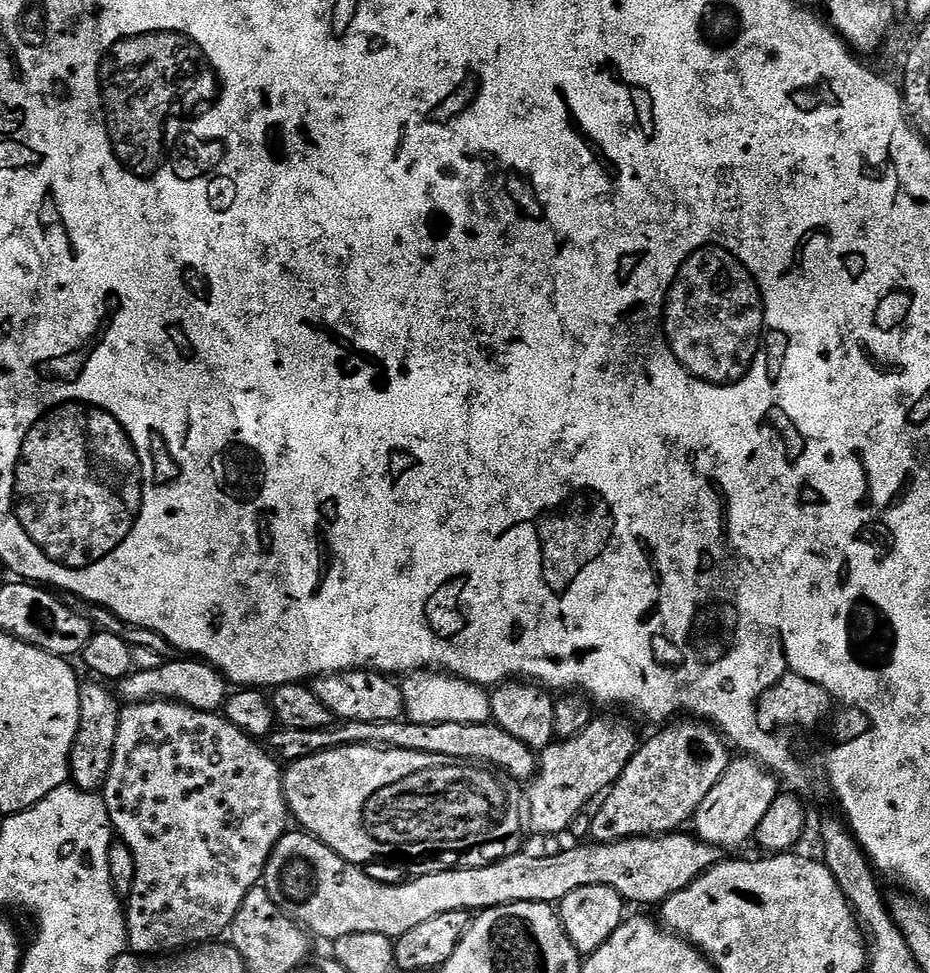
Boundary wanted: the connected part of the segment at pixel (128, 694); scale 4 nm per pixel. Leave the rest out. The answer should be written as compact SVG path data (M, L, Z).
M180 658L170 662L165 661L156 669L133 671L119 683L121 697L128 702L143 703L145 700L167 699L179 704L188 705L199 712L217 713L225 702L228 694L227 681L223 675L208 664L196 658Z

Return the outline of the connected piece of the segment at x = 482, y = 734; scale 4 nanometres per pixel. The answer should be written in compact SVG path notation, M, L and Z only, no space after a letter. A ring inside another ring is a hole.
M407 719L390 722L358 722L345 720L333 722L322 730L298 730L297 728L277 727L267 737L267 747L280 762L291 762L310 758L319 752L328 752L332 748L345 748L347 744L365 744L371 748L397 748L414 750L422 754L438 754L455 760L471 760L477 764L491 766L507 774L517 782L531 781L538 767L538 756L512 734L506 734L494 722L486 724L463 724L462 722L442 722L441 724L413 724Z

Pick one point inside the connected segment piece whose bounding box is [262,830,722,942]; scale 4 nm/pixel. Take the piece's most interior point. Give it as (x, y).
(327, 896)

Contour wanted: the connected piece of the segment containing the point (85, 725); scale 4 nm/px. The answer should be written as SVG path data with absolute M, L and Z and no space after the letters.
M85 683L80 690L80 725L68 759L68 775L71 783L84 792L99 793L110 774L110 762L114 762L114 742L118 742L122 704L104 689L107 687L103 683L92 683L96 684Z

